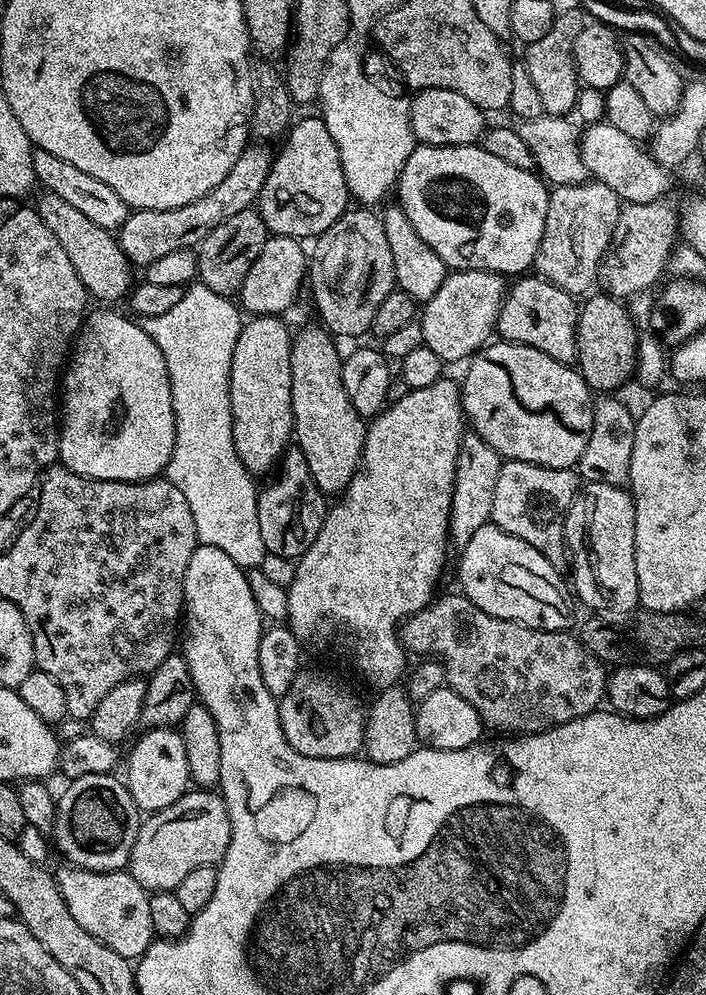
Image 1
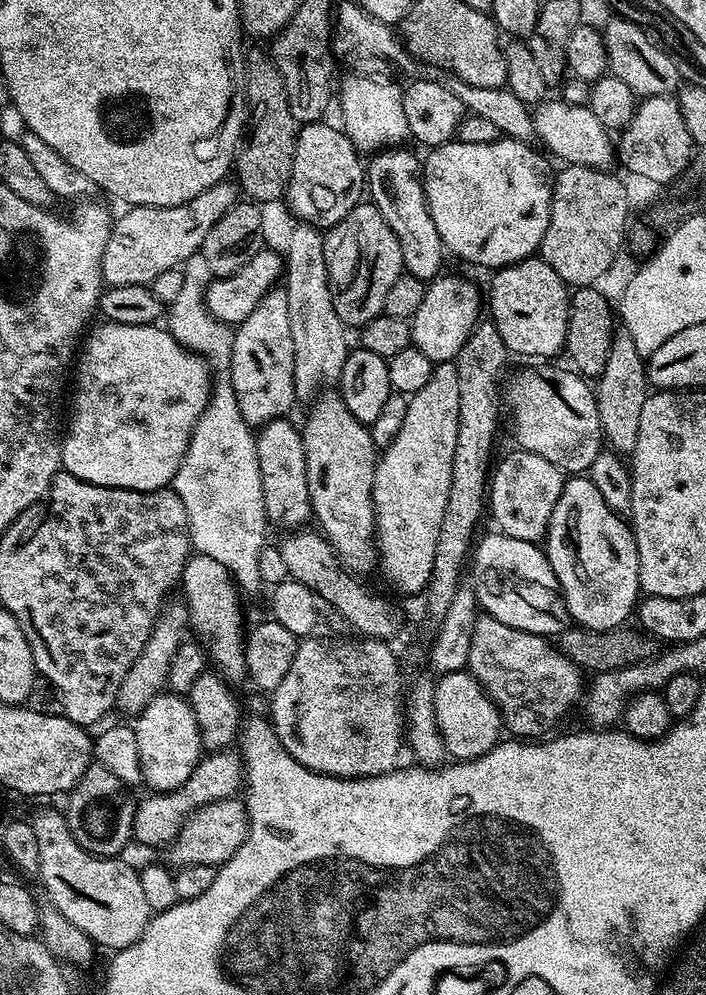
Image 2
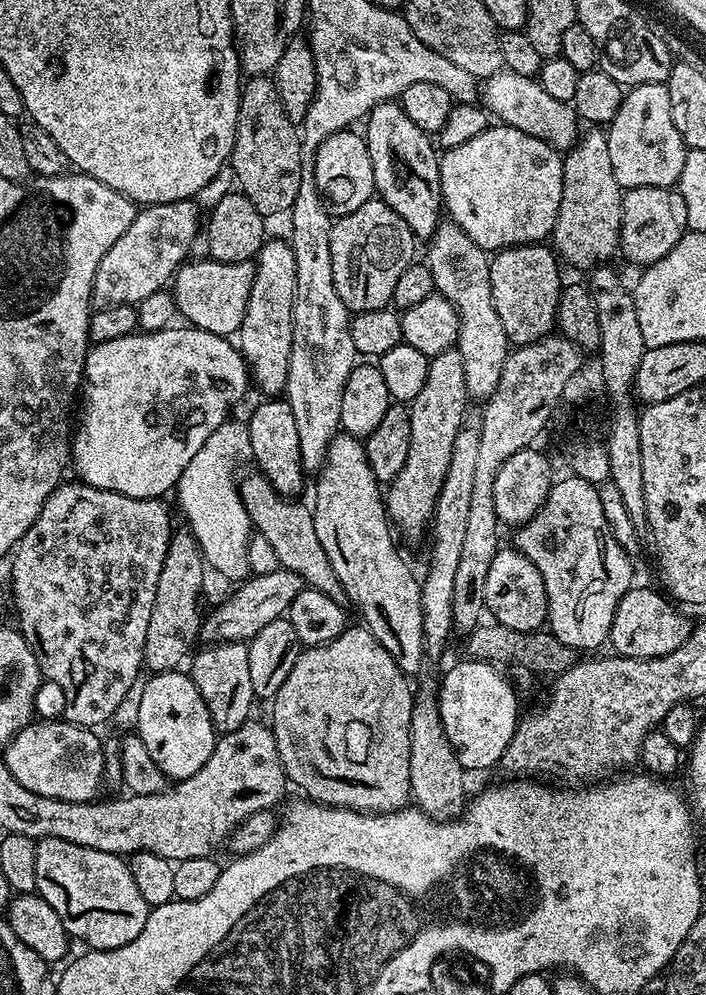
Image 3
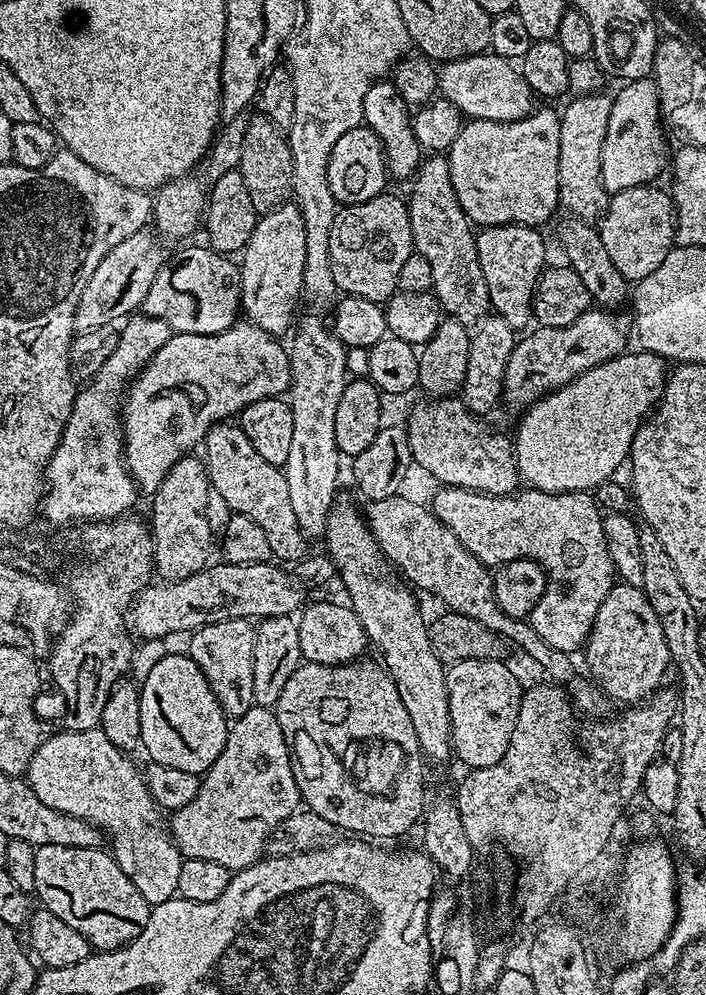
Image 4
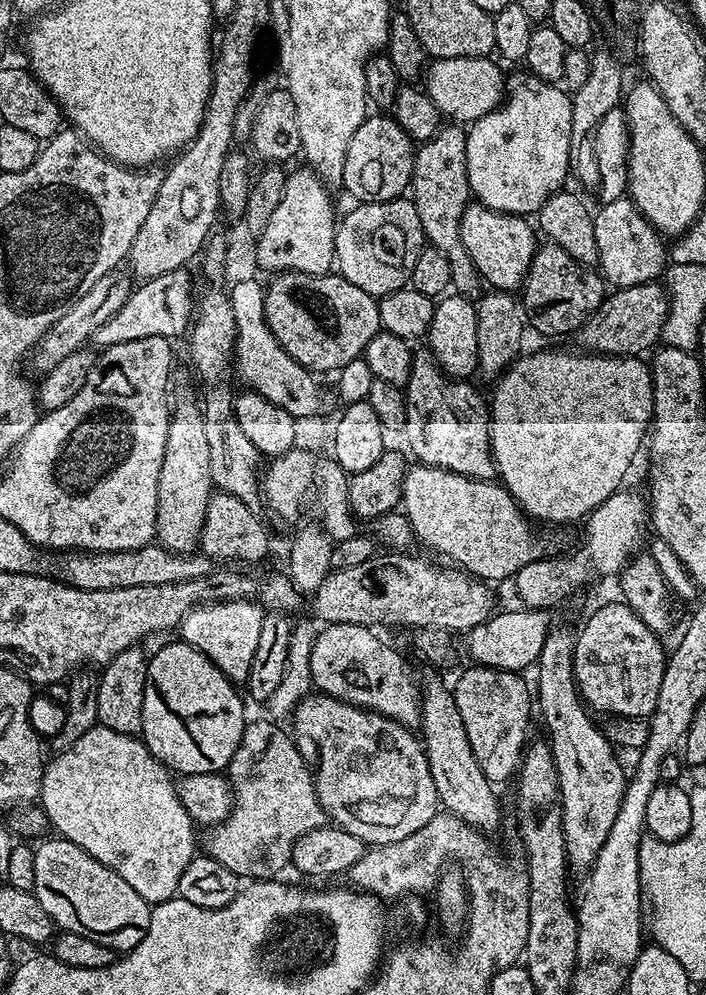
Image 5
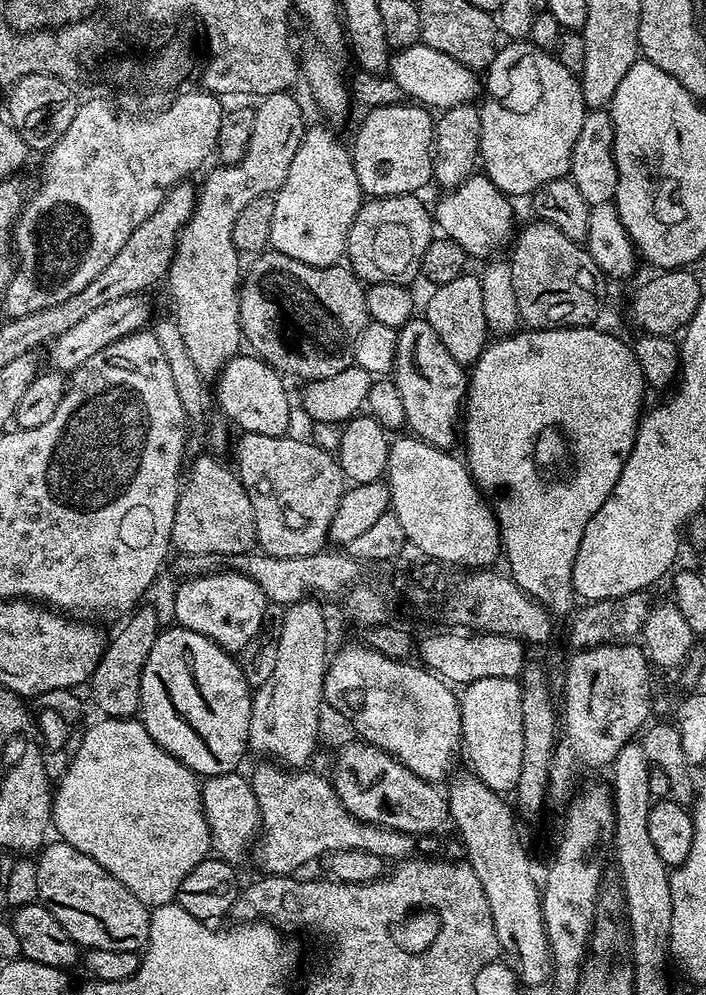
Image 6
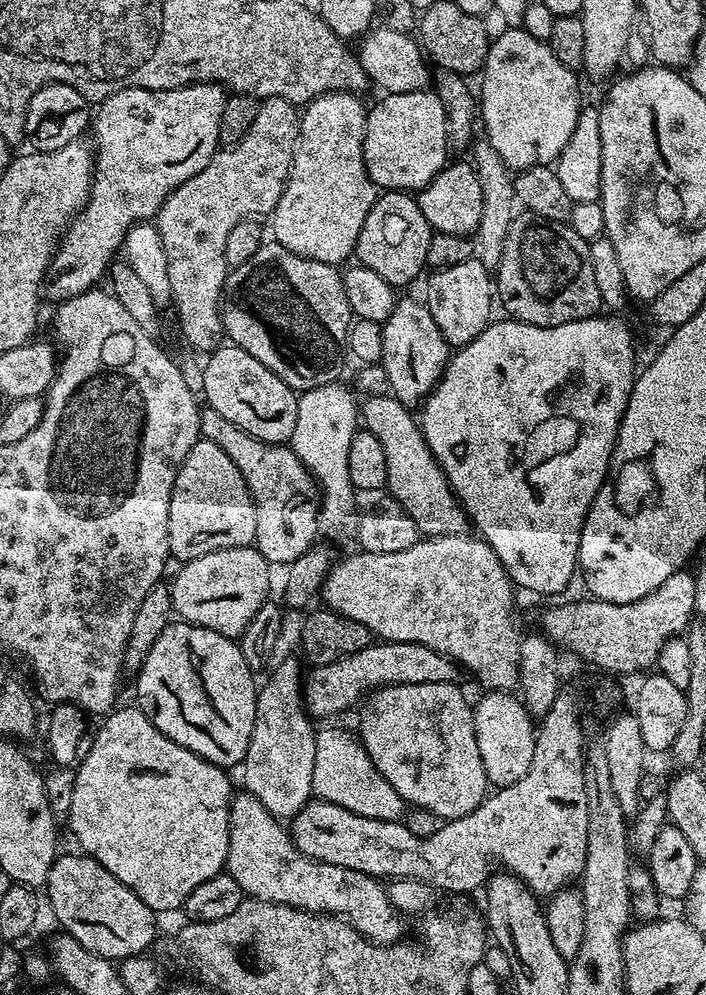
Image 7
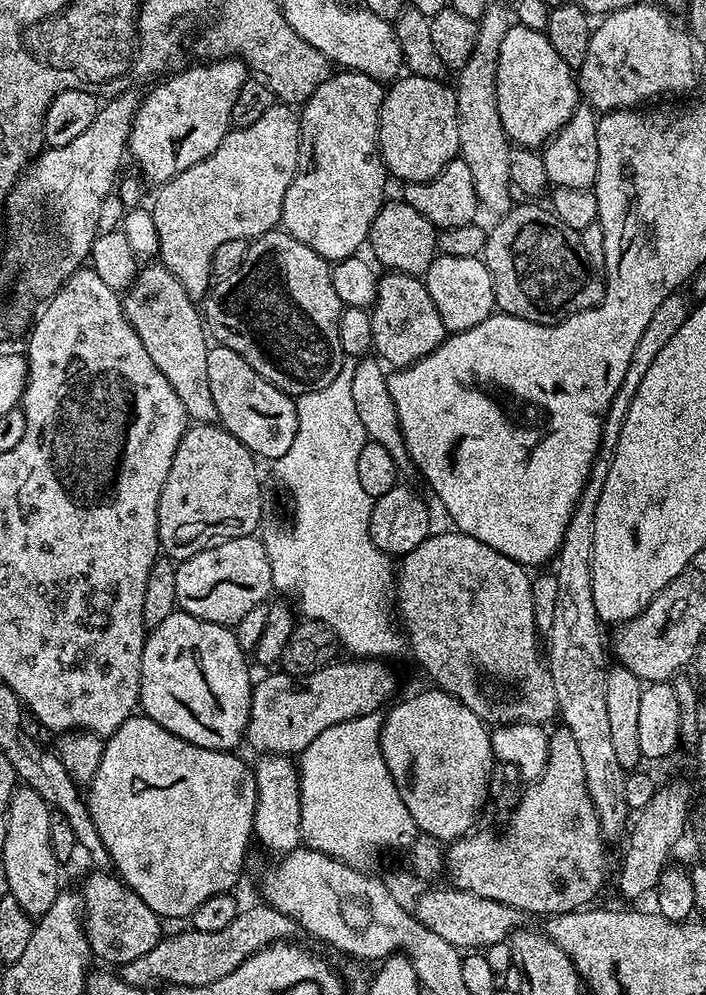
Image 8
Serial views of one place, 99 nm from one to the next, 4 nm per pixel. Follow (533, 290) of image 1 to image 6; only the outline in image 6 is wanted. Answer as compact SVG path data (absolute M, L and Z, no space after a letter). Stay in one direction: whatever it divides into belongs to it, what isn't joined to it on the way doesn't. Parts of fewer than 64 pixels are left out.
M473 174L465 178L459 186L443 193L444 197L434 204L434 224L447 239L458 242L466 250L469 258L484 256L492 258L499 248L507 249L514 236L512 228L512 204L490 178L483 174Z

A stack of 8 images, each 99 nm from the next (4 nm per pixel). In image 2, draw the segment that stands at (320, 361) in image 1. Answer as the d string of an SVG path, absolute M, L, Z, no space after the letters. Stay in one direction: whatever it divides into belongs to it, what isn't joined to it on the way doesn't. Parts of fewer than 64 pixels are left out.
M324 390L311 401L308 417L302 423L304 445L306 446L306 482L310 486L310 502L312 514L319 531L328 545L336 551L340 563L353 574L368 572L378 564L378 541L376 539L376 507L372 501L374 490L374 474L378 449L372 440L369 425L358 422L354 414L350 414L346 402L339 391Z

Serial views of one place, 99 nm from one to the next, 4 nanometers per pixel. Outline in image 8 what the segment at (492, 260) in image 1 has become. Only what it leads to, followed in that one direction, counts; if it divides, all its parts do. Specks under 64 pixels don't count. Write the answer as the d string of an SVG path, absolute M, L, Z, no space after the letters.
M519 22L513 23L511 30L502 38L502 50L498 50L498 74L496 75L498 90L498 118L502 118L504 132L513 145L524 148L539 149L548 143L557 132L566 126L568 119L574 114L581 99L577 77L573 69L558 58L554 46L550 46L548 37L538 30L530 30Z

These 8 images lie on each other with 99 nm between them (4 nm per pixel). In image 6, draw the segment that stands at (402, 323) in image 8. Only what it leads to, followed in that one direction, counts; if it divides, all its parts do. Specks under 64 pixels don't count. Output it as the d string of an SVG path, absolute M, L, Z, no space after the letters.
M413 318L407 320L398 329L398 354L396 364L390 373L391 379L396 379L396 396L400 399L400 408L404 411L404 420L409 424L411 435L418 440L425 440L430 446L435 448L451 449L452 443L457 443L458 429L462 424L462 405L465 403L468 394L469 373L465 365L454 362L442 342L438 338L434 326L423 318Z

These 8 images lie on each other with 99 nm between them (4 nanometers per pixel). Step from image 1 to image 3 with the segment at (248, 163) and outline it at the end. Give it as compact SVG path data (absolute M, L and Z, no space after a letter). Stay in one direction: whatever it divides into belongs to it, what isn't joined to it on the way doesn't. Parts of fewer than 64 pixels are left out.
M195 199L162 202L141 207L137 211L134 222L126 226L126 234L122 234L122 238L118 238L118 242L114 242L110 250L106 250L102 262L98 262L98 270L94 274L92 287L92 303L96 308L118 304L138 305L142 302L142 298L161 291L175 277L177 268L189 259L188 251L196 240L196 231L199 228L201 231L202 228L202 212L200 216L200 208L196 203Z

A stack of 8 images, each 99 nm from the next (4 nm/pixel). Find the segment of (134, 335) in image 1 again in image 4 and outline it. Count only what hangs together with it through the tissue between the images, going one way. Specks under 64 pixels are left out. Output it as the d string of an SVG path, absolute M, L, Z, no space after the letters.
M237 322L231 328L227 328L225 332L218 334L186 334L185 332L177 332L166 342L166 346L162 346L162 350L158 350L152 357L148 359L144 369L135 380L131 381L130 387L127 389L126 397L122 404L122 423L124 426L124 466L128 469L128 475L135 482L137 489L141 493L151 494L158 490L158 486L162 486L162 482L166 478L166 474L170 474L172 467L181 460L183 456L189 455L193 450L199 449L204 442L204 436L214 425L227 421L229 418L235 417L243 412L246 406L250 406L259 400L269 398L280 398L291 389L292 386L292 362L289 353L280 345L281 341L275 336L266 334L258 326L254 326L250 322Z

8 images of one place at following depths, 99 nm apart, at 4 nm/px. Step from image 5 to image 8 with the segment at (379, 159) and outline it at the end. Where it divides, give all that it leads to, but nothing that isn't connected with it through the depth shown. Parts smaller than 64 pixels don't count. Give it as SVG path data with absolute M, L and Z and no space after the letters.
M401 75L391 81L385 91L378 142L384 166L400 182L413 184L427 182L436 177L452 160L457 159L458 106L456 94L447 83L425 76Z

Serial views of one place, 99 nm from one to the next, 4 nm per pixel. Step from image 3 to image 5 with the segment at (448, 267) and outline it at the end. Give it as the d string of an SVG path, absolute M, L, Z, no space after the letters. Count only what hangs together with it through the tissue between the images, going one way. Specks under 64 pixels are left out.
M448 122L415 149L412 157L410 199L418 210L425 241L442 254L446 254L446 262L450 262L452 288L459 295L472 298L481 291L482 281L466 246L462 244L460 233L462 214L470 203L466 174L467 137L467 131L459 123Z

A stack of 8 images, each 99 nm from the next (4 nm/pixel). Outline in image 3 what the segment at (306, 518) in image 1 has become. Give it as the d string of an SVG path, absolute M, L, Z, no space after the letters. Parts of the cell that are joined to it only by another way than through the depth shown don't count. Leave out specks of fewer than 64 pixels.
M264 398L261 404L252 412L252 417L247 417L246 423L250 434L251 459L256 460L255 467L278 490L278 494L289 498L299 497L299 492L304 488L306 473L302 466L302 452L298 450L298 429L294 422L294 410L290 410L287 399L284 398Z

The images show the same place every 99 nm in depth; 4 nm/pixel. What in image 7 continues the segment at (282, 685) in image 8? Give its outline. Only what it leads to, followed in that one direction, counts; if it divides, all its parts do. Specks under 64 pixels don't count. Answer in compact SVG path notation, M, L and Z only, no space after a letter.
M373 642L366 650L358 650L338 662L318 664L312 673L302 680L304 706L309 716L336 716L347 708L355 709L369 694L391 684L421 684L422 682L455 681L457 665L442 654L430 650L430 646L418 646L418 642Z

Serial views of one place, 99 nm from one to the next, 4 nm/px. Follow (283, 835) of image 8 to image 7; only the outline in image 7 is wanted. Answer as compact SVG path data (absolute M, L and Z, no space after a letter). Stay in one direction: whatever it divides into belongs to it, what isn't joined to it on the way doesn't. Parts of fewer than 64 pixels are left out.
M297 660L282 661L276 669L271 669L272 677L259 685L254 730L242 765L243 787L281 822L291 821L314 796L312 783L317 729L312 728L313 717L304 706L301 661Z

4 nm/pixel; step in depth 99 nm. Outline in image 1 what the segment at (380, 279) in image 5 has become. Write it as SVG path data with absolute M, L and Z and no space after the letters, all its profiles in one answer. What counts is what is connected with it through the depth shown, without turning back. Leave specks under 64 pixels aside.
M356 206L356 209L354 208L355 207L351 210L346 210L321 236L315 237L313 244L316 245L314 245L313 248L310 248L310 263L306 273L307 283L310 285L310 288L312 284L312 296L316 299L316 312L320 315L321 320L319 320L319 323L336 338L341 338L340 336L360 336L363 332L367 333L374 322L374 313L378 310L378 306L383 300L385 300L386 294L390 294L396 288L396 279L394 278L394 258L391 257L390 246L386 243L386 230L384 229L383 219L381 219L377 213L375 216L375 214L372 213L375 211L369 210L367 207Z

